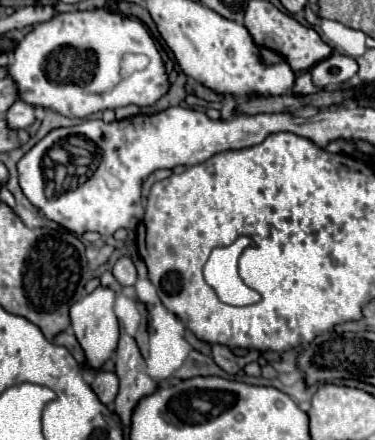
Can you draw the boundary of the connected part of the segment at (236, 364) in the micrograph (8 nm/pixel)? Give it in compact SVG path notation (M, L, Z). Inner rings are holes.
M214 344L212 346L212 354L214 354L214 362L226 370L228 374L236 374L240 372L246 364L257 361L261 353L257 350L250 350L245 356L236 356L228 346L222 344Z

